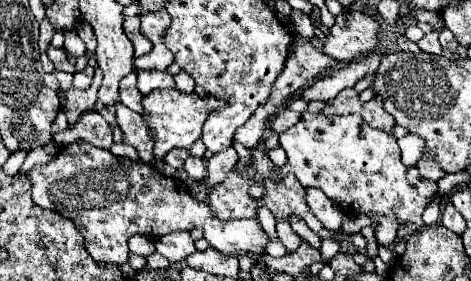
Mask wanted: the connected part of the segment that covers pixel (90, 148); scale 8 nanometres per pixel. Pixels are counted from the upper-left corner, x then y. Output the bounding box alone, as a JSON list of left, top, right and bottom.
[29,141,267,265]

